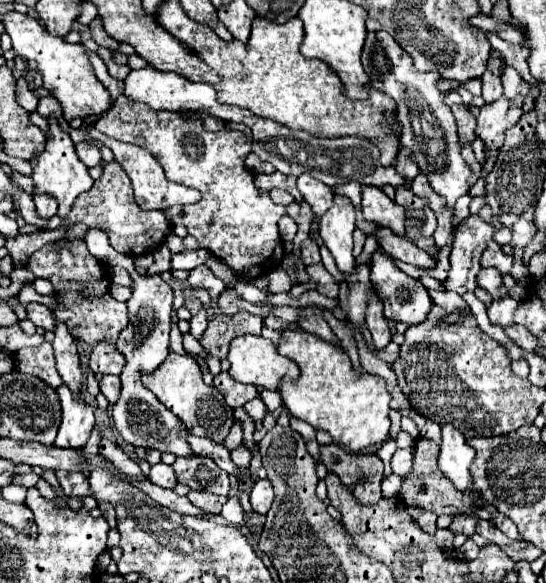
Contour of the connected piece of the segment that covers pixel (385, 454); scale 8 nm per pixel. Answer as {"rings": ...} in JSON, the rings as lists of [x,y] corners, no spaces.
{"rings":[[[389,438],[385,444],[376,452],[376,454],[381,458],[384,463],[384,477],[392,474],[392,469],[390,466],[390,461],[392,455],[397,450],[395,439]]]}

